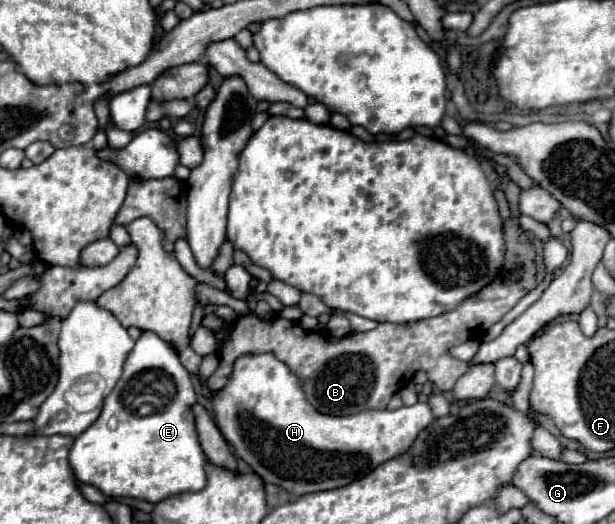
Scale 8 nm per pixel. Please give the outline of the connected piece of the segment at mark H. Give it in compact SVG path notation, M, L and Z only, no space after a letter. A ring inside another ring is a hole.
M271 353L239 357L227 387L221 389L219 397L211 397L211 401L215 407L217 427L235 447L237 455L247 461L247 465L257 475L261 475L265 483L273 483L293 497L345 487L347 483L369 475L379 463L395 459L395 455L403 455L403 451L407 451L407 447L411 447L411 443L417 439L419 431L427 429L435 421L429 403L415 403L395 411L361 411L357 415L345 417L323 415L305 399L299 381L289 371L289 367L277 361Z

